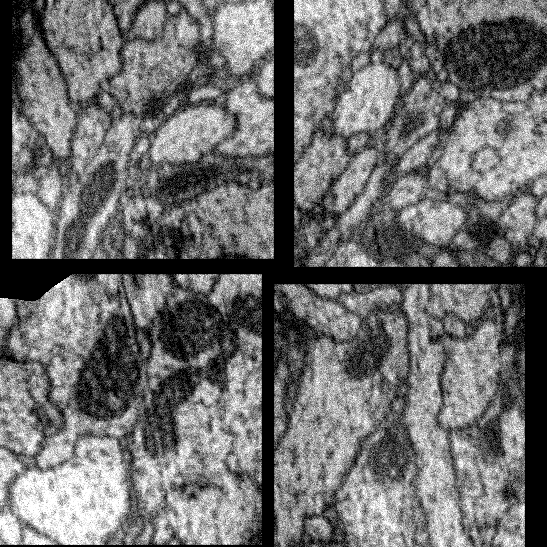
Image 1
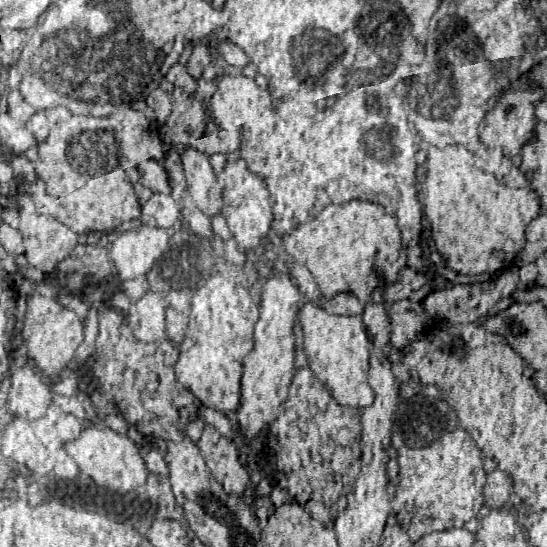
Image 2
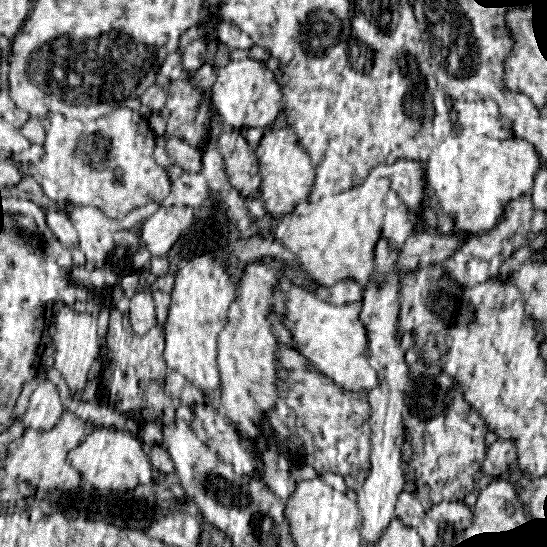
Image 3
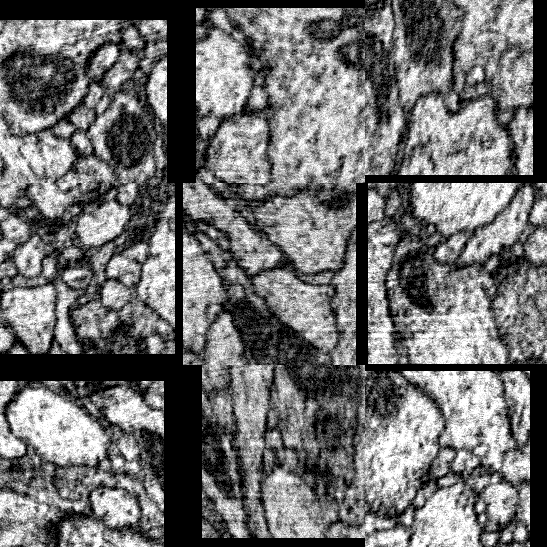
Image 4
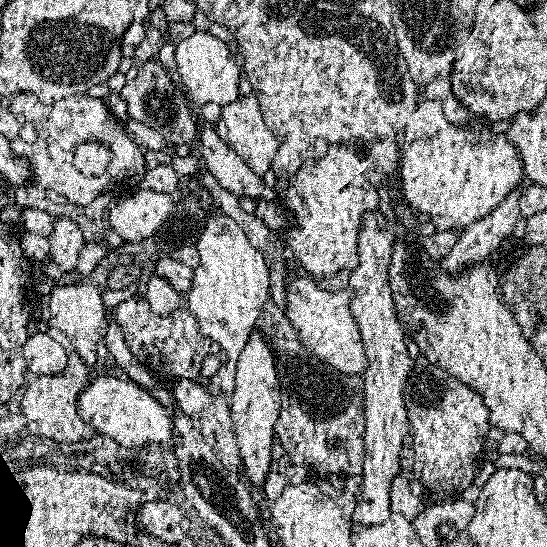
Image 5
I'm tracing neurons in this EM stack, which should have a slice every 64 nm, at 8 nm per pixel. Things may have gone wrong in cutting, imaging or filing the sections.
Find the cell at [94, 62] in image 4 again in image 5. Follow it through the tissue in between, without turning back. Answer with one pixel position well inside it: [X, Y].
[133, 33]

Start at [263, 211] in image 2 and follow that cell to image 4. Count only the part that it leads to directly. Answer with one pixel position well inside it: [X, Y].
[236, 154]

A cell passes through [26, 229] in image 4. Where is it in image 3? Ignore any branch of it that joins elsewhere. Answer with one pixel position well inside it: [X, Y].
[63, 229]

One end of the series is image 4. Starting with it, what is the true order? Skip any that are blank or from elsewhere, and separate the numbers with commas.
4, 5, 1, 3, 2

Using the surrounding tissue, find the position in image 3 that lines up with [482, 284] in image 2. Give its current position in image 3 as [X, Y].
[494, 240]

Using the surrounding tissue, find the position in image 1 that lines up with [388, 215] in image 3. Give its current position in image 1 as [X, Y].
[170, 529]

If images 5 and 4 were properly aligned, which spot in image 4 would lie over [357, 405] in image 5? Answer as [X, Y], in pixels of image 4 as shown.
[349, 383]

